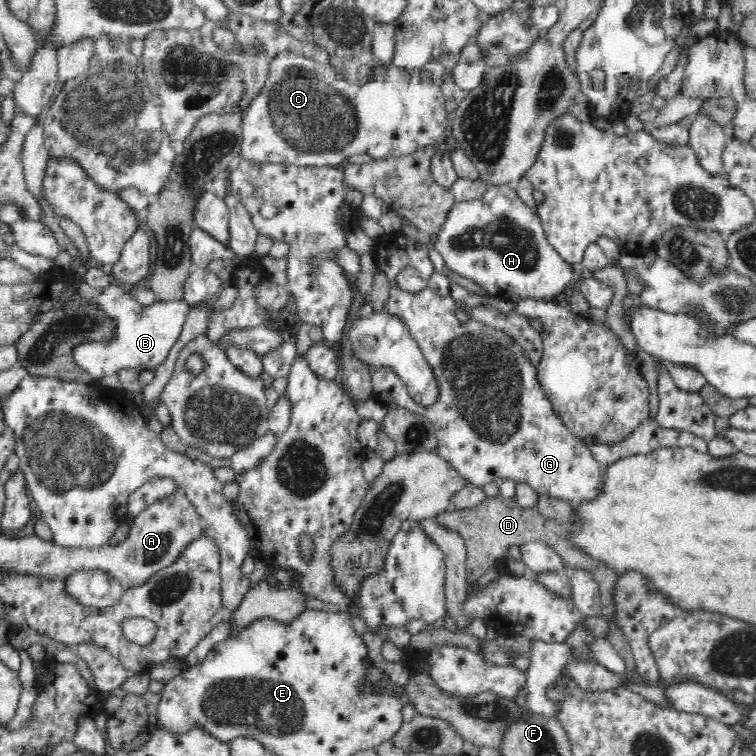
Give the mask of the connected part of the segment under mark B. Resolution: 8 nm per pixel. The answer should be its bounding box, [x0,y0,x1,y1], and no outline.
[76,283,188,383]

